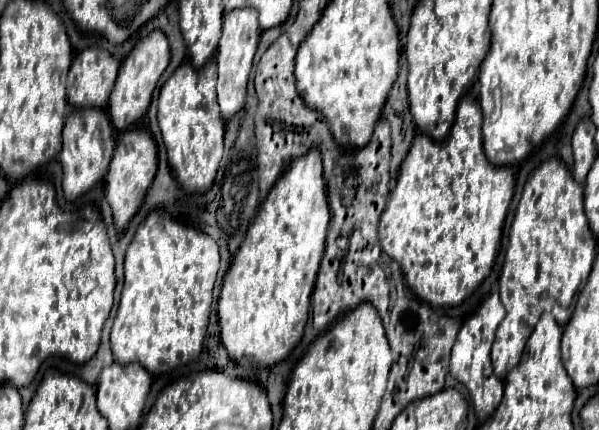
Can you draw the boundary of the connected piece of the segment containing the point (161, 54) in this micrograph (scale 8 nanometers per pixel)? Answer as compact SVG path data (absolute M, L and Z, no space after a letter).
M154 30L148 36L144 36L132 48L132 52L124 58L120 72L118 72L118 78L116 78L116 84L114 84L114 90L110 94L110 106L108 106L108 112L110 112L110 118L116 126L116 130L130 128L146 114L152 92L156 88L156 82L160 80L168 62L170 62L170 50L168 50L168 40L166 40L162 30Z

